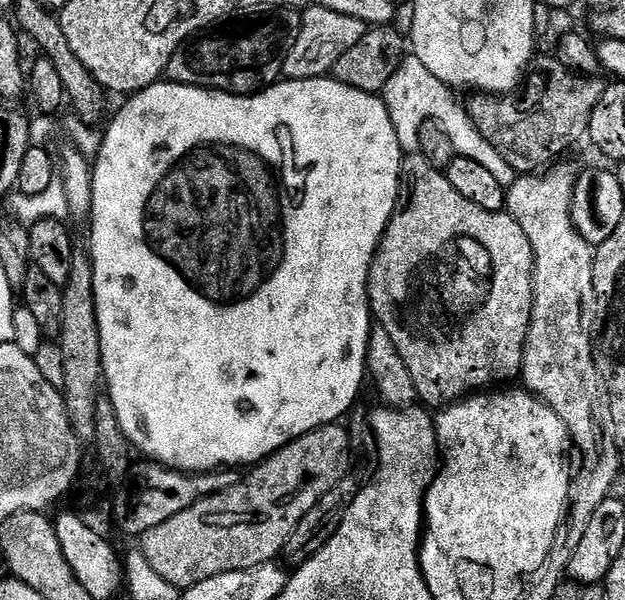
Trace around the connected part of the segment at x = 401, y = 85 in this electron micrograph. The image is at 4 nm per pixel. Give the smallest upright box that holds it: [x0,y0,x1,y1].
[380,54,520,190]

